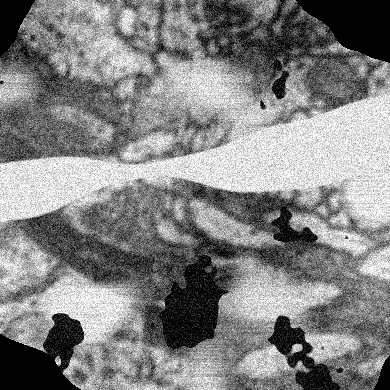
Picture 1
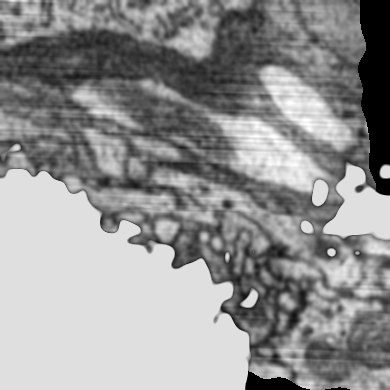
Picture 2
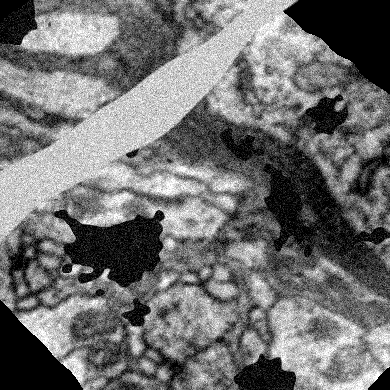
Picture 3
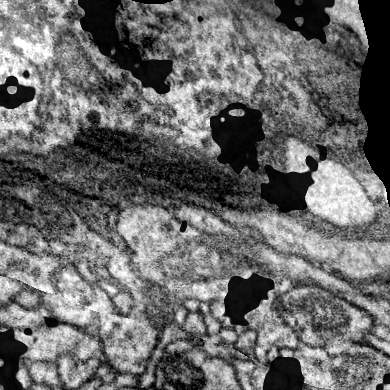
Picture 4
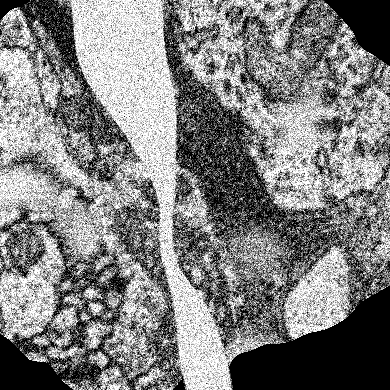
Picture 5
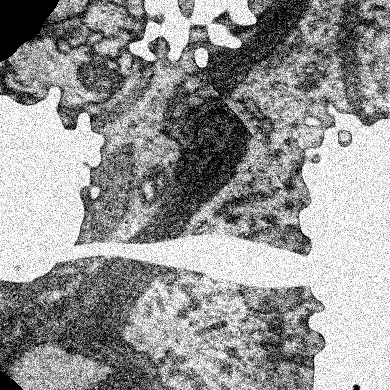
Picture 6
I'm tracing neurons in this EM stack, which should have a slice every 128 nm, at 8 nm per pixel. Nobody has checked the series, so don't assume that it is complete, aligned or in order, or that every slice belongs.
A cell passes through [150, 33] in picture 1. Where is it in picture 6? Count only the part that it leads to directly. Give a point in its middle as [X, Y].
[135, 6]

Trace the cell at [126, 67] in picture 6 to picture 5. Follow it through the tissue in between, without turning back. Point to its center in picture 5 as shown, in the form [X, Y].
[39, 213]

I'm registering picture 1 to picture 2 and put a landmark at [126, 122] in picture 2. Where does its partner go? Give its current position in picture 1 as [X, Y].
[169, 249]

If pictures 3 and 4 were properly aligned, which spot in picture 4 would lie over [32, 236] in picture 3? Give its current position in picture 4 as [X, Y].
[270, 338]

